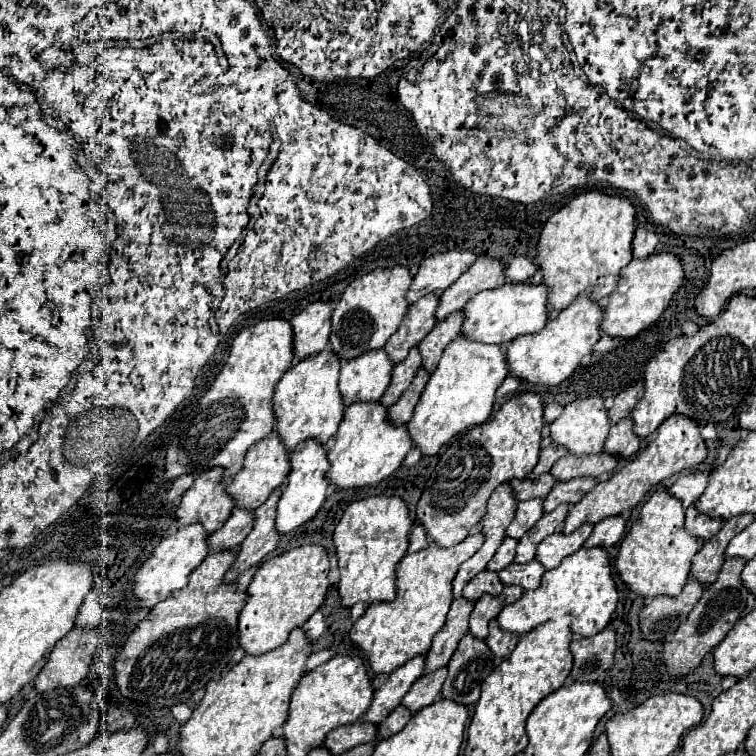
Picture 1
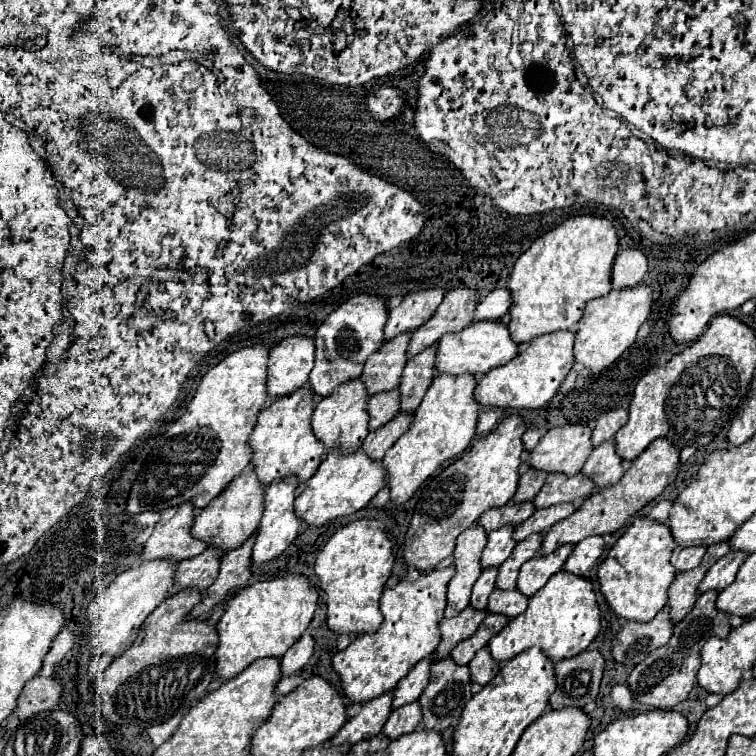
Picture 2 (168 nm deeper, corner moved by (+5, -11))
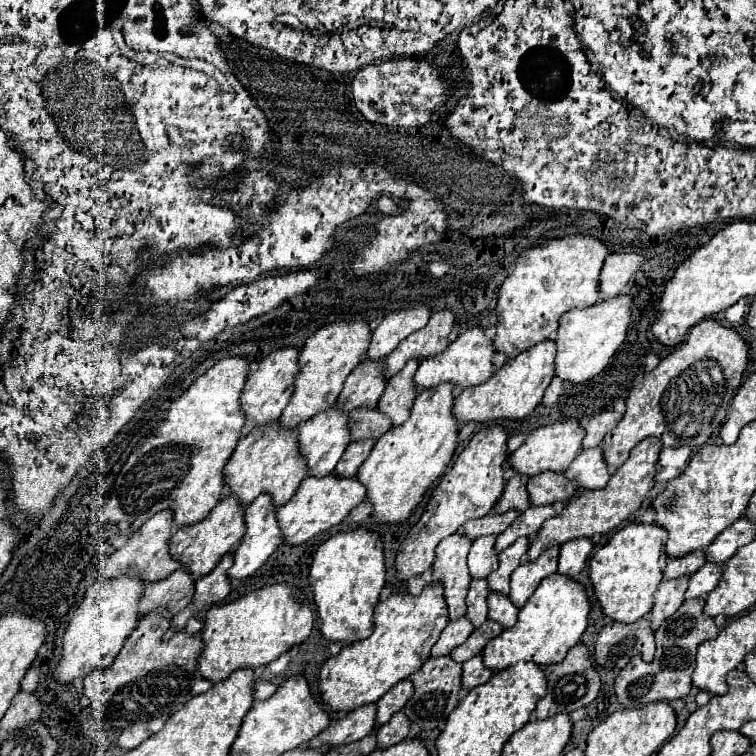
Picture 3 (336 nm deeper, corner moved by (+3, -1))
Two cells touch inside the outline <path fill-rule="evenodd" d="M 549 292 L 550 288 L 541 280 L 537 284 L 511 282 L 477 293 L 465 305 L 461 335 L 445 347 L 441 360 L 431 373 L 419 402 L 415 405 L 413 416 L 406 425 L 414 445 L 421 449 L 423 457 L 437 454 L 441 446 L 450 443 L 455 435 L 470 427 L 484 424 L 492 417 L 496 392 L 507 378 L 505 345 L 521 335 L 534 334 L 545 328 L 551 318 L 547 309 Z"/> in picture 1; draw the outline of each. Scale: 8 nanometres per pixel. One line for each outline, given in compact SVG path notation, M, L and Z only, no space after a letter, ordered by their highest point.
M541 280L537 284L505 283L499 288L479 292L465 305L461 335L475 342L505 346L521 335L540 332L551 318L547 309L549 292L550 288Z
M464 335L447 344L437 368L431 373L408 424L413 443L423 457L433 456L461 431L488 422L496 392L507 378L505 346L475 342Z

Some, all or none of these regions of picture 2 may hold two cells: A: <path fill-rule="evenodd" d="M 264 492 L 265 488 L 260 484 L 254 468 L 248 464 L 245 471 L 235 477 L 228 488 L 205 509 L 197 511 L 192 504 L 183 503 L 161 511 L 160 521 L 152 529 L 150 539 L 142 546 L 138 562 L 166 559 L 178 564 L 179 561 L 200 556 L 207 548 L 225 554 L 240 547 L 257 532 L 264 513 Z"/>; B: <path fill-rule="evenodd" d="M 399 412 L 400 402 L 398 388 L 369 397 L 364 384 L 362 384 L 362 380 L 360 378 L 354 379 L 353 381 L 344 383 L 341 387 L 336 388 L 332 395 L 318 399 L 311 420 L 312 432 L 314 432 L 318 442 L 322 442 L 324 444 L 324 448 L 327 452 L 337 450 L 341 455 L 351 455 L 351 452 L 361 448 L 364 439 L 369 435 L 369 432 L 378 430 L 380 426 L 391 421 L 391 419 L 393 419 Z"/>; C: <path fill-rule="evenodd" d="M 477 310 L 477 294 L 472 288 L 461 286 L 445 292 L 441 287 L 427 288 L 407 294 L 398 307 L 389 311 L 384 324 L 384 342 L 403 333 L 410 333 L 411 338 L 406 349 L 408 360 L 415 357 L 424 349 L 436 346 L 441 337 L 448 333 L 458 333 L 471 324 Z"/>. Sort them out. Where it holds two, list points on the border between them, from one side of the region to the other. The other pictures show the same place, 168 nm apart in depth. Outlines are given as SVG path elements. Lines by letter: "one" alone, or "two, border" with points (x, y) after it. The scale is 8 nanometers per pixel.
A: two, border (198, 511), (191, 522), (190, 533), (201, 540), (207, 547)
B: two, border (370, 397), (366, 406), (369, 431)
C: two, border (445, 292), (431, 317), (410, 333)

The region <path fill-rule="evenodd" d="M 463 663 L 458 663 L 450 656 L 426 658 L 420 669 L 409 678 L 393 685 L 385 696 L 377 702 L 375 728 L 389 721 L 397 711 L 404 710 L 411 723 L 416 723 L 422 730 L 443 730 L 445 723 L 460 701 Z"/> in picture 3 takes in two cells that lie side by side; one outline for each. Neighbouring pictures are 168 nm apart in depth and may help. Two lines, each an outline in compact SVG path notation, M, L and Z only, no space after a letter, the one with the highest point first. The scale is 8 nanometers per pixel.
M450 656L426 658L420 669L409 677L414 684L414 693L403 710L411 723L416 723L424 731L443 730L450 713L453 713L460 701L460 690L463 689L462 666L463 663L454 661Z
M410 678L403 679L397 685L393 685L385 696L377 702L377 714L375 728L389 721L397 711L403 710L404 705L414 693L414 684Z

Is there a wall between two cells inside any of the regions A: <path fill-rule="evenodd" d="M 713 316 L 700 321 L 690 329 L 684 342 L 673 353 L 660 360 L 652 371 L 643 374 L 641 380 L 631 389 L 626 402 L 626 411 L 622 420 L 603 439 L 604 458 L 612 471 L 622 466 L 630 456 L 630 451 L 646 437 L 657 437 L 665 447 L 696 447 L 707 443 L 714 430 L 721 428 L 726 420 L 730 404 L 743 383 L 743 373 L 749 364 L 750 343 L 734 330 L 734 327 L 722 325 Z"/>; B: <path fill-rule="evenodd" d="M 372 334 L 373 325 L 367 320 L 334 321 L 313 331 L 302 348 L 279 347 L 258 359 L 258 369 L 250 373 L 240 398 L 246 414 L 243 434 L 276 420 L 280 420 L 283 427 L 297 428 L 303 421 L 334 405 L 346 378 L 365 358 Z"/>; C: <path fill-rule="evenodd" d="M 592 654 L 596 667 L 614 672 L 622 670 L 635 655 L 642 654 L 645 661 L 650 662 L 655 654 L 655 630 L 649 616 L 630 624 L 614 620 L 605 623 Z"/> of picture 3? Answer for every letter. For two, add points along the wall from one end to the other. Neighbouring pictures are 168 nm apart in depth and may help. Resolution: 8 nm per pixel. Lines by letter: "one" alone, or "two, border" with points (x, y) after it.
A: one
B: two, border (301, 348), (297, 358), (300, 371), (293, 383), (291, 397), (281, 411), (279, 419)
C: one

